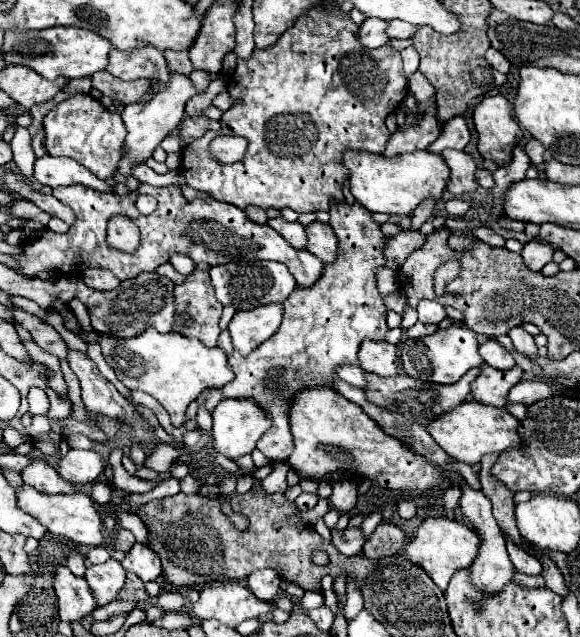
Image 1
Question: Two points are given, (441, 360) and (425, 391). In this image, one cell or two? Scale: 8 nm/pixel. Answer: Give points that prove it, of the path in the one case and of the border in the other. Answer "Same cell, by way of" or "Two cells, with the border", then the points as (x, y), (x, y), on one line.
Two cells, with the border (407, 375), (424, 382), (452, 385), (458, 382), (462, 376), (465, 376), (468, 370), (481, 367)

